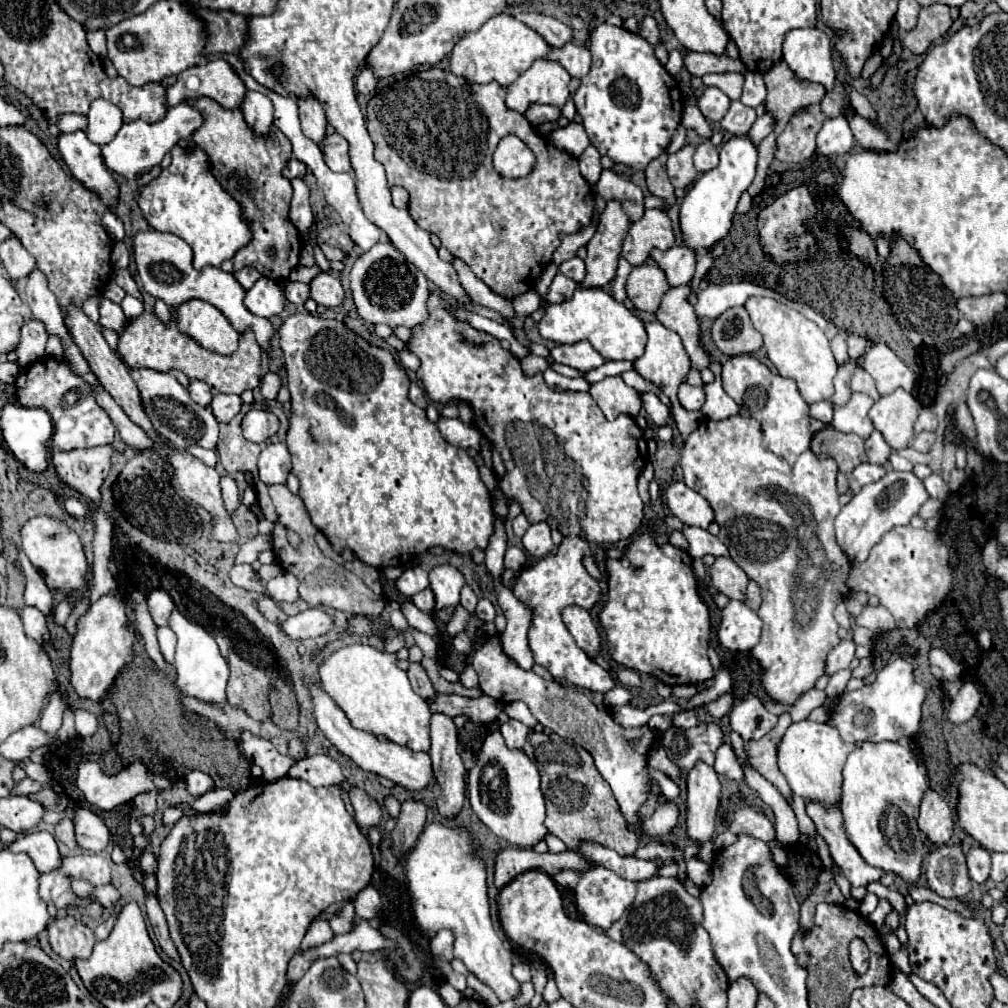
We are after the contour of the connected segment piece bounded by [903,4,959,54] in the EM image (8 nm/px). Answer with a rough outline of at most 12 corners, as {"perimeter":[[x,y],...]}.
{"perimeter":[[921,8],[917,26],[905,32],[903,46],[925,54],[957,18],[959,8]]}

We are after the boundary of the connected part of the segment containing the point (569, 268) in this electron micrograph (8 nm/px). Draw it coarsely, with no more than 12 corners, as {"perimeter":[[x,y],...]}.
{"perimeter":[[571,258],[559,266],[559,272],[581,284],[587,274],[581,258]]}

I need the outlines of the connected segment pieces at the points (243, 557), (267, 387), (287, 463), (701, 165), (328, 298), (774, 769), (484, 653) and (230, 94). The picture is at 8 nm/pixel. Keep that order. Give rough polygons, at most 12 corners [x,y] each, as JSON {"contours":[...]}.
{"contours":[[[258,534],[242,545],[235,564],[252,564],[270,549],[270,535]],[[267,372],[261,380],[261,394],[273,400],[281,386],[275,372]],[[277,442],[261,450],[259,478],[285,484],[291,472],[287,446]],[[709,140],[695,148],[695,168],[709,172],[717,166],[719,150]],[[319,272],[311,280],[311,298],[335,308],[343,288],[335,274]],[[789,714],[763,740],[745,742],[745,754],[763,778],[791,802],[793,790],[777,766],[777,746]],[[499,636],[473,652],[483,694],[523,700],[585,746],[629,828],[647,800],[647,726],[625,732],[583,690],[523,670]],[[209,60],[177,76],[167,106],[209,96],[225,110],[247,88],[225,60]]]}

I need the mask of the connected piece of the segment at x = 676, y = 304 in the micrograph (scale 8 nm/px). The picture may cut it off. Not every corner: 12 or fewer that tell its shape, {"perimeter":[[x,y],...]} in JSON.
{"perimeter":[[689,286],[667,290],[655,316],[681,334],[689,374],[710,361],[699,341]]}

